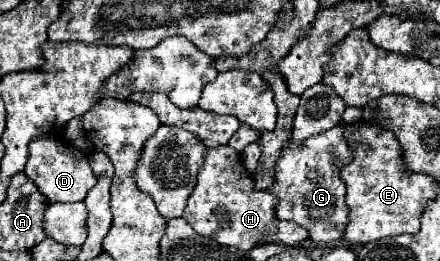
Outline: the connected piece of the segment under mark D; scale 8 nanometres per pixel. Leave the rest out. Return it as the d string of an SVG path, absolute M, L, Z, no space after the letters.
M41 138L29 144L25 174L37 184L49 202L79 202L95 184L95 174L87 162L87 156L71 144L59 144L57 138Z

